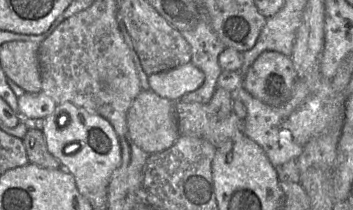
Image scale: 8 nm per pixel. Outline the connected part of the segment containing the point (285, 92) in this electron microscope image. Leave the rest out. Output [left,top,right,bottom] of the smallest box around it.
[243,51,297,106]

